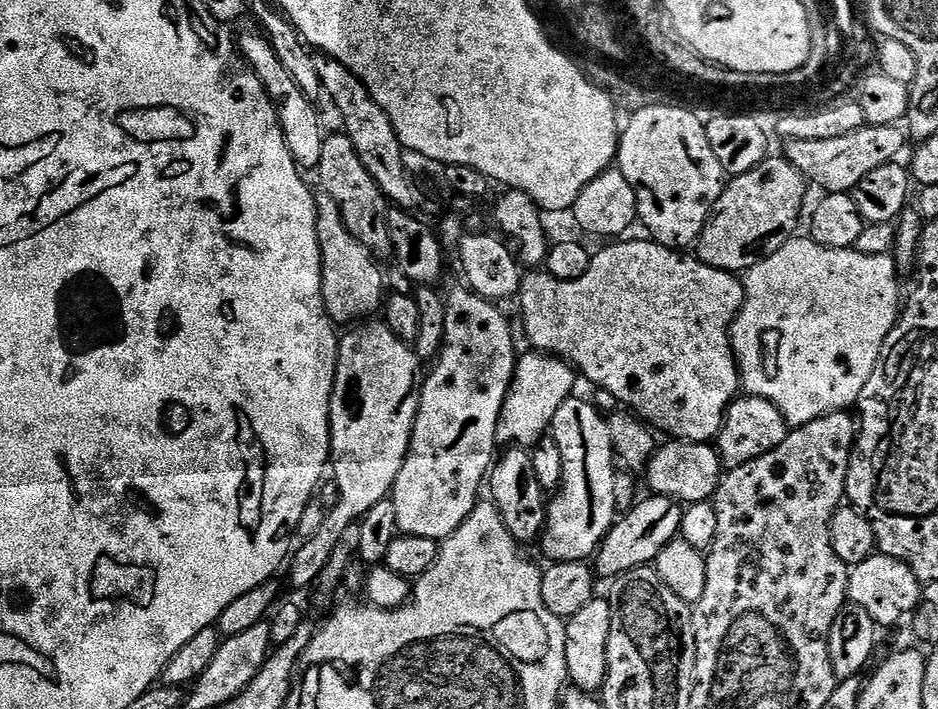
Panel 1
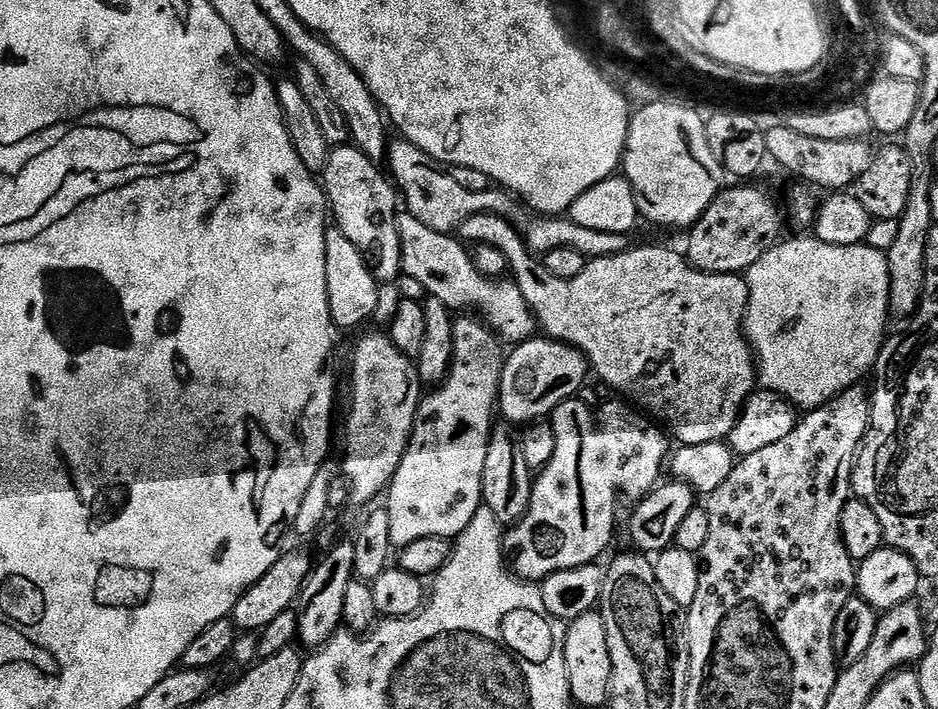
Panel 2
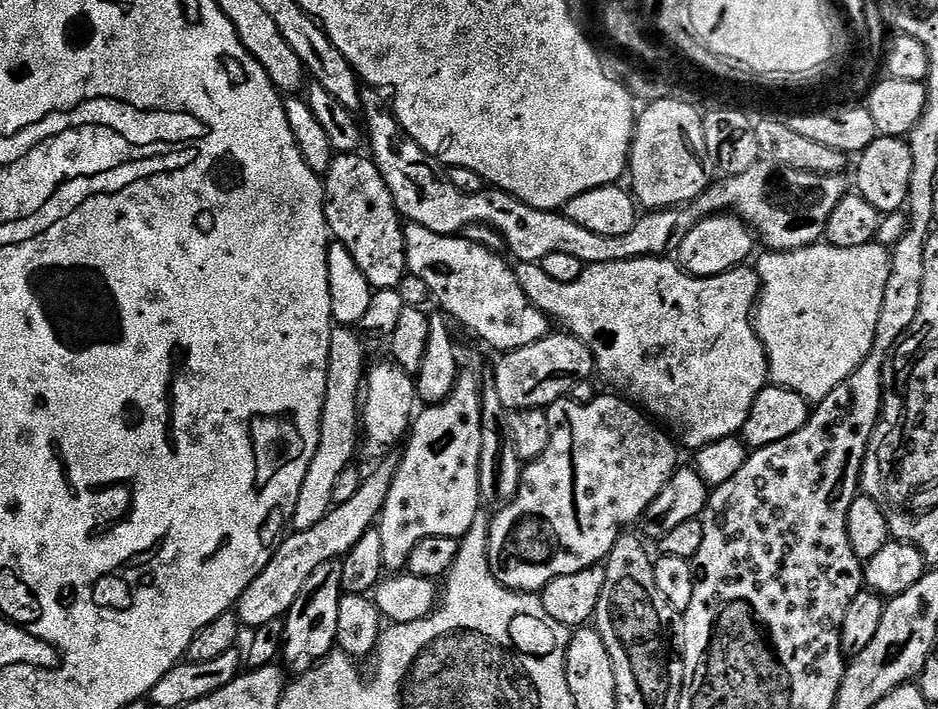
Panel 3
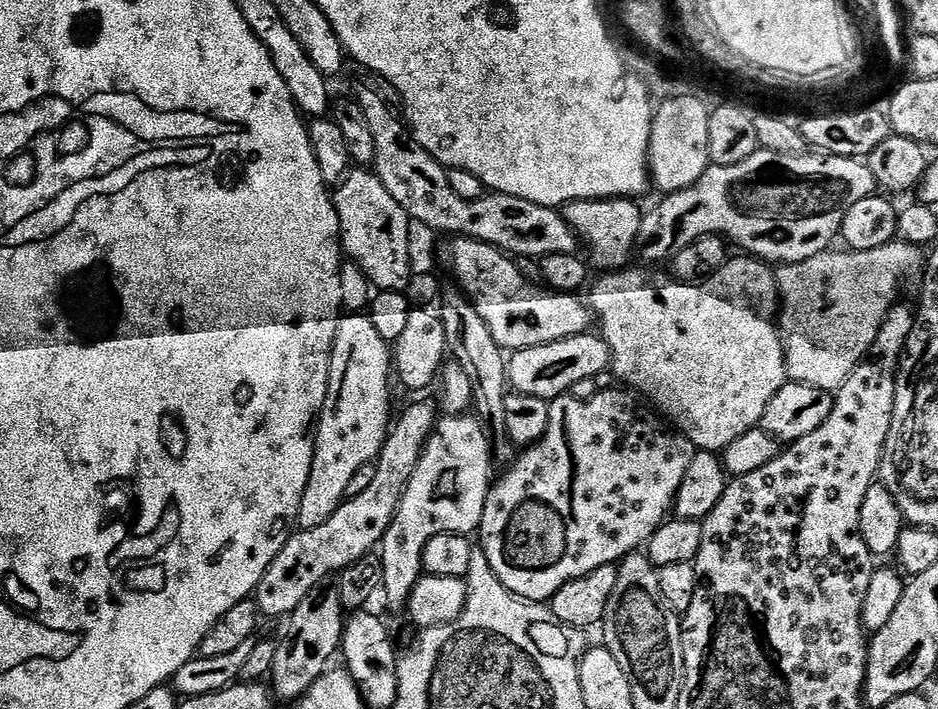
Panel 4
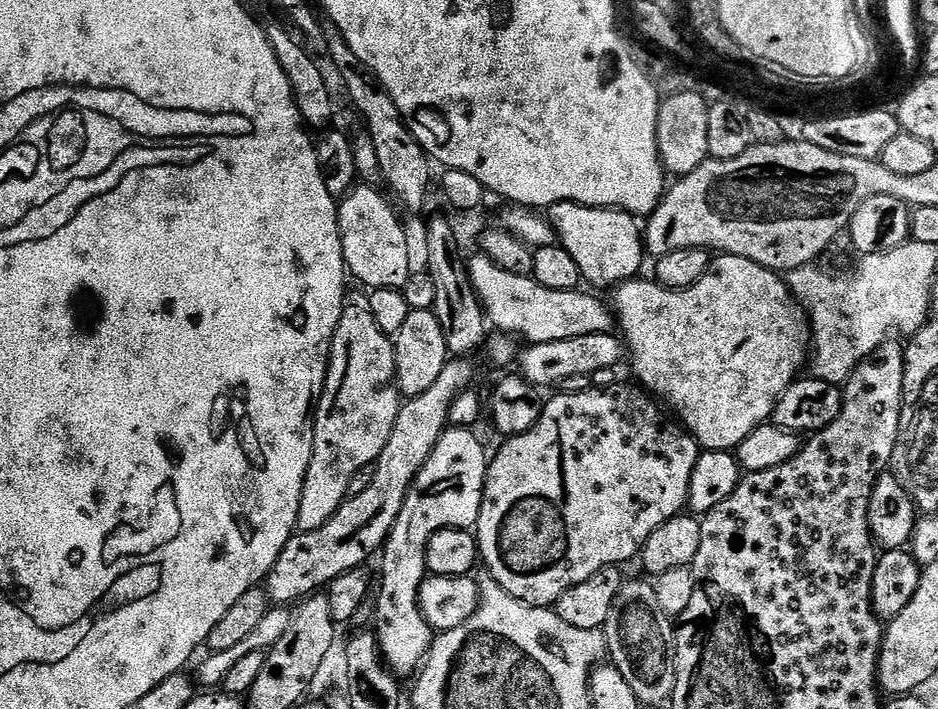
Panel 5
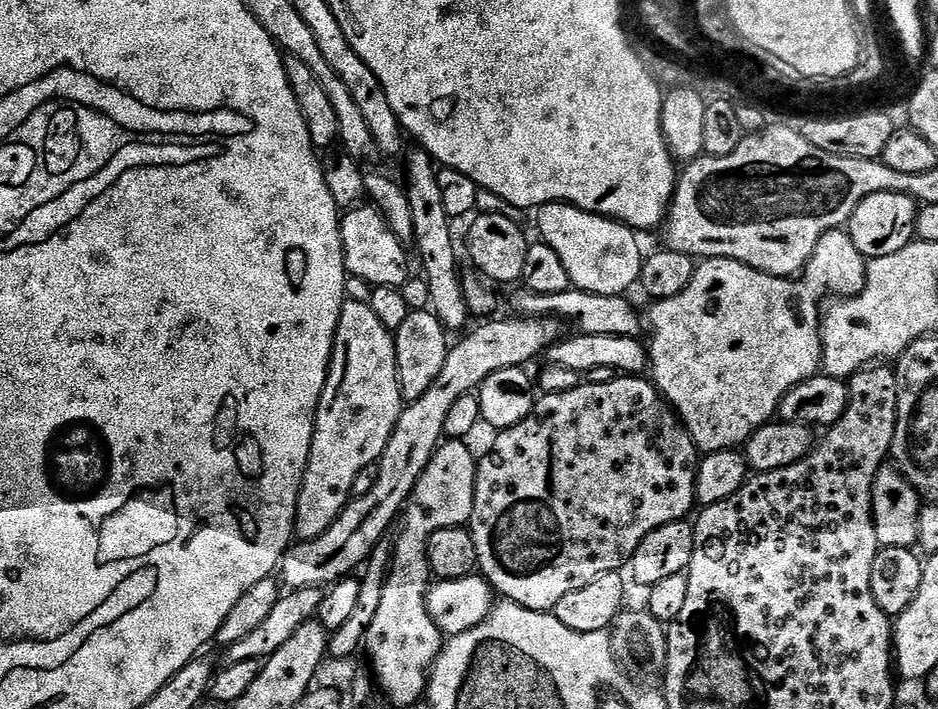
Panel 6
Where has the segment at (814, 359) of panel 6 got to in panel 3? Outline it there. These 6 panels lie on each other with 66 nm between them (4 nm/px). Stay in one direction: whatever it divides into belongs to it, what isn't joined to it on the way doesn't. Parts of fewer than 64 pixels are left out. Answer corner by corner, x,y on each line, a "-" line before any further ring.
646,256
636,257
628,261
589,264
585,267
584,273
578,278
574,278
574,282
570,282
569,284
554,282
554,278
547,277
546,272
540,268
539,263
522,261
517,263
514,269
519,285
522,286
526,298
530,300
533,306
544,312
549,318
560,319
564,323
564,326
562,326
563,331
570,336
576,336
590,349
595,360
595,371
599,375
604,375
616,387
613,389
619,390
625,397
631,398
637,405
647,409
657,421
665,420
665,422
660,422
667,425
678,437
678,440
678,435
680,435
681,441
679,440
679,443
681,445
684,443
686,447
692,448
691,450
699,450
705,448
710,442
718,442
727,436
743,433
744,423
754,406
754,402
758,398
758,394
766,387
770,380
768,374
768,355
765,354
760,336
756,333
754,327
754,309
760,295
760,278
751,267
741,266
730,270
726,274
718,274
710,278
698,278
697,276
690,276
687,272
683,272
675,259
663,256

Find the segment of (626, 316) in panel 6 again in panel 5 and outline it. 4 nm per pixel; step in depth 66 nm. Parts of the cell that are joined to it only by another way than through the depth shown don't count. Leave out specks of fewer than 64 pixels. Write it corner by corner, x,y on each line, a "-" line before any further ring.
482,252
472,258
470,256
467,265
472,288
484,307
489,323
505,335
524,338
530,344
540,344
596,333
608,334
615,329
616,319
611,307
607,307
600,299
584,293
584,290
550,290
531,276
502,270

